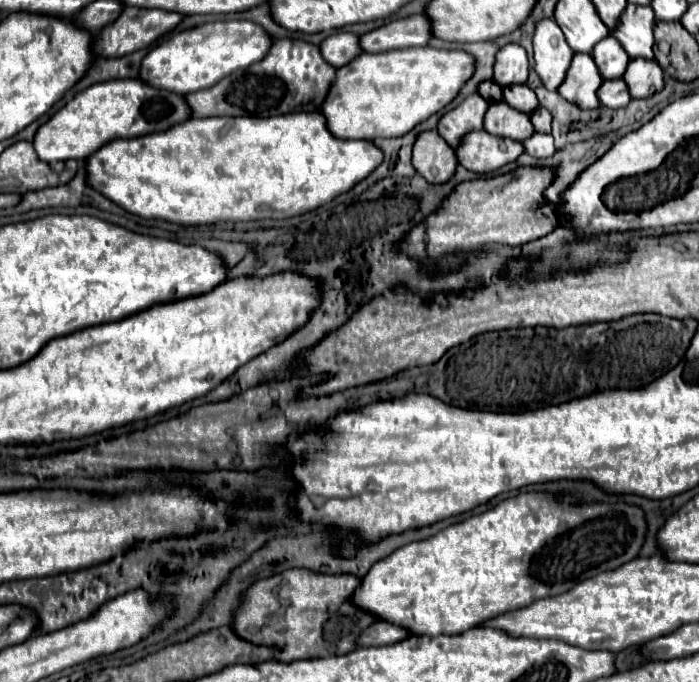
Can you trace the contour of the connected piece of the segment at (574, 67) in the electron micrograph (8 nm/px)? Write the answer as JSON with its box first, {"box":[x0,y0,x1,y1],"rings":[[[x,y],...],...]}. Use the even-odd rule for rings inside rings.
{"box":[557,53,603,109],"rings":[[[575,53],[565,81],[557,91],[561,97],[573,105],[579,105],[581,109],[595,109],[601,105],[597,99],[597,89],[601,83],[603,77],[599,77],[593,57],[587,53]]]}

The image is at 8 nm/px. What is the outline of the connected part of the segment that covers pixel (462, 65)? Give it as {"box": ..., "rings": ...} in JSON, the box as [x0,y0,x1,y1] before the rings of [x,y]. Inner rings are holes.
{"box":[321,47,473,139],"rings":[[[431,47],[395,49],[385,53],[363,53],[355,61],[337,69],[321,113],[337,139],[377,139],[401,137],[419,121],[447,107],[463,81],[473,73],[471,57],[463,51]]]}

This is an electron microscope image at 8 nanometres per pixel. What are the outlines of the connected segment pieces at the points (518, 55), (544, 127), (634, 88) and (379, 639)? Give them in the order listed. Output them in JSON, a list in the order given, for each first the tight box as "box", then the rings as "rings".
[{"box":[493,43,529,87],"rings":[[[517,43],[501,47],[499,53],[495,55],[493,81],[499,83],[501,87],[507,87],[513,83],[525,83],[527,75],[529,75],[529,63],[525,49]]]},{"box":[531,107,551,133],"rings":[[[539,107],[539,109],[535,109],[535,111],[531,113],[531,123],[533,123],[535,131],[539,131],[539,133],[549,133],[549,131],[551,131],[551,113],[549,113],[547,109]]]},{"box":[623,59,663,99],"rings":[[[631,59],[627,71],[623,73],[623,81],[629,87],[633,99],[645,99],[663,89],[663,69],[659,69],[653,59]]]},{"box":[357,621,407,647],"rings":[[[375,621],[371,623],[359,637],[357,647],[379,647],[379,645],[391,645],[397,641],[403,641],[407,637],[407,631],[401,627],[395,627],[391,623]]]}]

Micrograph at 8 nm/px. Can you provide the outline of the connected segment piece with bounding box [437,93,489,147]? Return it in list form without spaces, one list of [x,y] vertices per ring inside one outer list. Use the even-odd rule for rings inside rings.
[[[471,93],[467,99],[463,99],[455,109],[447,111],[439,123],[437,131],[439,135],[451,145],[457,147],[459,139],[475,129],[483,129],[483,115],[487,111],[489,103],[479,97],[479,93]]]

